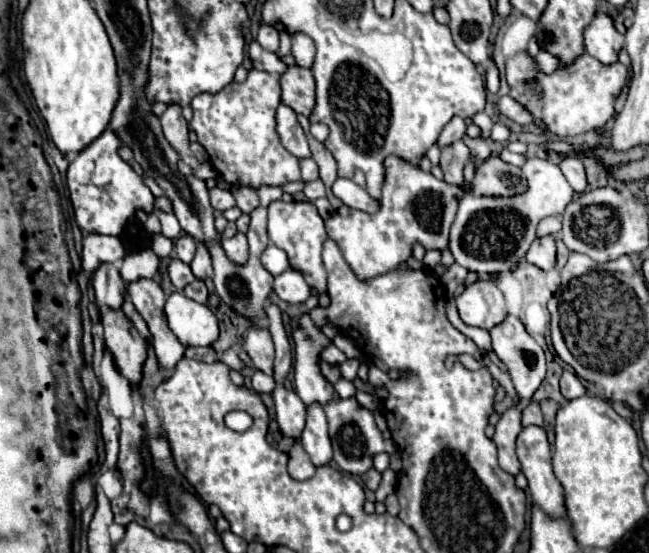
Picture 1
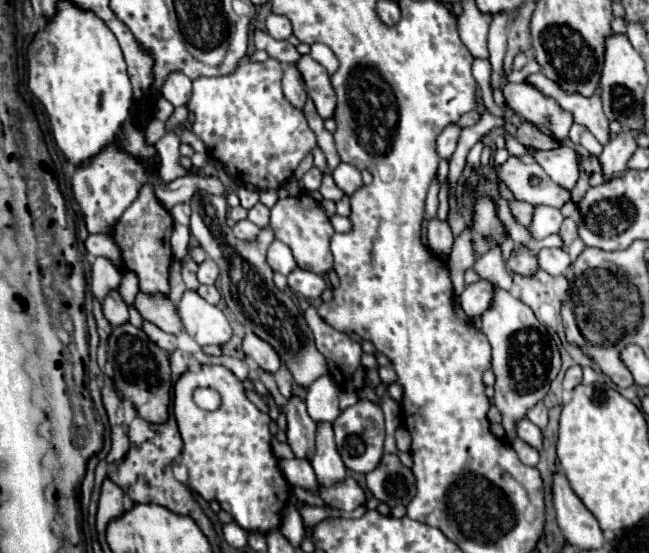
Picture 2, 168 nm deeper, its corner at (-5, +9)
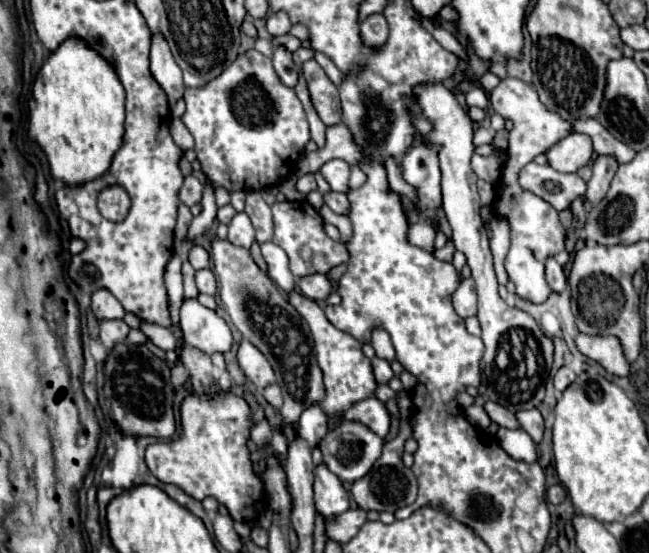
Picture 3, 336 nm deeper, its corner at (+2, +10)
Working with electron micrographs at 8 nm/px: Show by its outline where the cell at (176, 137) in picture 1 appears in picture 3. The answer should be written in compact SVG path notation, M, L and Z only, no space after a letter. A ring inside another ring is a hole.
M163 36L151 38L151 74L159 82L159 86L165 90L169 98L169 106L173 108L179 98L183 98L185 84L181 76L181 68L171 56L171 50Z

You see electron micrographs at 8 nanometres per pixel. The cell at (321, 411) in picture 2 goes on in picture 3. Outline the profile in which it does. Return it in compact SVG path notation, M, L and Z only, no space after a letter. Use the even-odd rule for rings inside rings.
M315 402L313 406L309 406L309 410L303 410L299 418L299 432L311 448L315 448L319 440L327 434L327 414L321 402Z

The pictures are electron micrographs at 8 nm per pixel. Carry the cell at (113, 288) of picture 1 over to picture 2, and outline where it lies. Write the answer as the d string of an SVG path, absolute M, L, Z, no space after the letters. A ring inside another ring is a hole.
M112 291L112 293L102 301L102 311L104 311L104 317L110 321L112 327L120 327L120 325L128 323L128 307L126 307L126 303L120 299L118 291Z

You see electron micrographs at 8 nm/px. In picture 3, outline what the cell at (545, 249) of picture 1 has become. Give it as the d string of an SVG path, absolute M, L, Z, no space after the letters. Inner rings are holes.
M549 258L545 264L545 276L547 276L547 284L551 286L553 292L563 292L567 288L567 278L563 272L563 266L557 264L555 258Z

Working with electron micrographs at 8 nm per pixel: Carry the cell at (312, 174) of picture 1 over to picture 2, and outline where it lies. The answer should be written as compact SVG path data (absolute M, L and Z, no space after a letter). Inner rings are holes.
M312 167L304 177L302 177L302 187L306 189L306 191L314 191L314 189L318 189L320 187L320 183L322 183L322 173L316 169L316 167Z

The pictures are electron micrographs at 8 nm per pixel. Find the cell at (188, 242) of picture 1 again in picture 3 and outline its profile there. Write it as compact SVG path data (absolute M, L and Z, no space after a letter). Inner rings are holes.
M193 246L189 250L189 262L195 270L201 270L201 268L209 268L209 254L205 248L201 246Z

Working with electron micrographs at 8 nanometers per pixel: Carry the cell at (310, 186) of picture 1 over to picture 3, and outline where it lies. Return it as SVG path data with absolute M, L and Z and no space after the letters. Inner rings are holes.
M325 192L323 194L323 202L337 214L347 214L349 210L349 202L347 202L347 196L341 194L341 192Z

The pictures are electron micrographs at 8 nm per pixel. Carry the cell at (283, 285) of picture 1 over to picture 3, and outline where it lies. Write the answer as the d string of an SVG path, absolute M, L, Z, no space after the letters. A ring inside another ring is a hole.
M309 274L297 280L297 286L303 296L311 300L325 300L331 292L331 282L325 274Z

